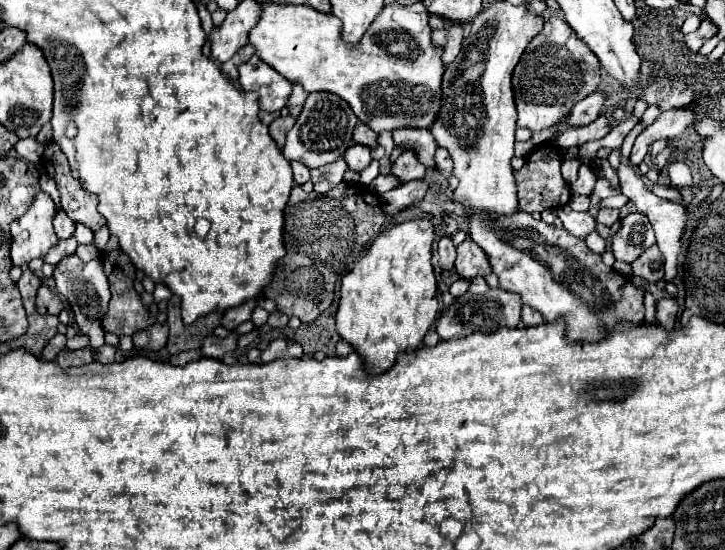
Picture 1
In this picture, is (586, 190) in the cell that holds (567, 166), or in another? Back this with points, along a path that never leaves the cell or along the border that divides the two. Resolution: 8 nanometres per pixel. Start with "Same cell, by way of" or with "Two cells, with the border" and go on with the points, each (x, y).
Two cells, with the border (570, 184), (574, 183), (578, 178), (578, 171), (580, 167), (579, 158)

